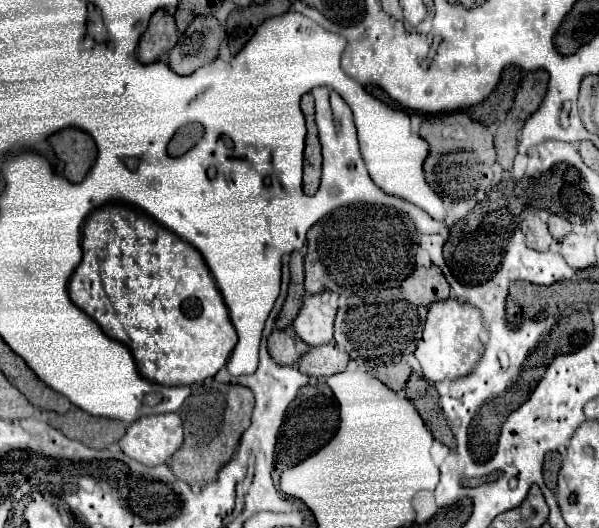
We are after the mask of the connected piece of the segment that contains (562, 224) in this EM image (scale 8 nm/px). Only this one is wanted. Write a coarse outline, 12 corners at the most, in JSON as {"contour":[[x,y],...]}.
{"contour":[[553,216],[549,232],[561,240],[571,232],[571,224],[565,218]]}

